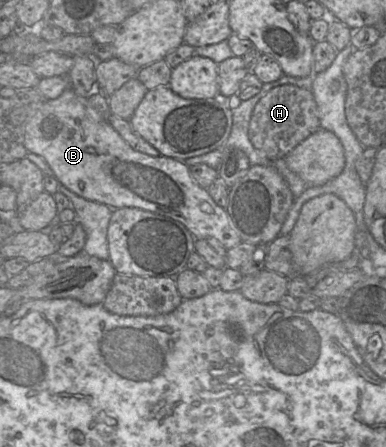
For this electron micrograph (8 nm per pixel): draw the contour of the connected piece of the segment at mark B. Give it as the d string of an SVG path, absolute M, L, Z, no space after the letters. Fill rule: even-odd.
M72 87L58 98L46 100L28 117L24 133L24 146L29 153L43 158L52 168L55 178L80 197L119 209L135 207L162 214L182 223L195 239L216 238L227 250L242 242L227 210L218 206L207 189L200 187L183 161L166 156L152 157L134 150L121 135L91 108L87 100L77 95Z

